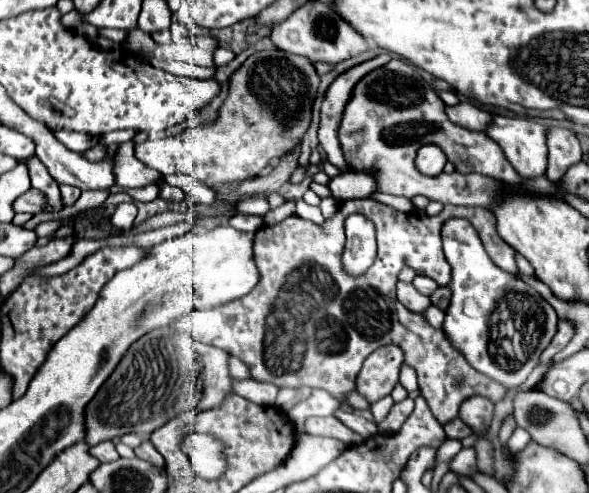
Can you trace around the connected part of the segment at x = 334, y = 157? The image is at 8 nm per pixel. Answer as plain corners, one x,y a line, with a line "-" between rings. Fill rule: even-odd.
379,55
371,61
365,61
353,69
349,69
347,73
339,75
331,87
327,89
327,95
325,95
325,101
323,101
323,107
321,107
321,123
319,123
319,143
321,147
325,149
327,153
327,159
339,169
339,171
355,171
343,157
343,151
341,151
341,145
339,145
339,137
337,137
337,131
339,131
339,123
341,123
341,117
343,117
343,111
345,111
345,105
349,103
351,99
351,93
353,93
353,87
367,75
371,73
373,69
377,67
383,67
389,63
389,55

